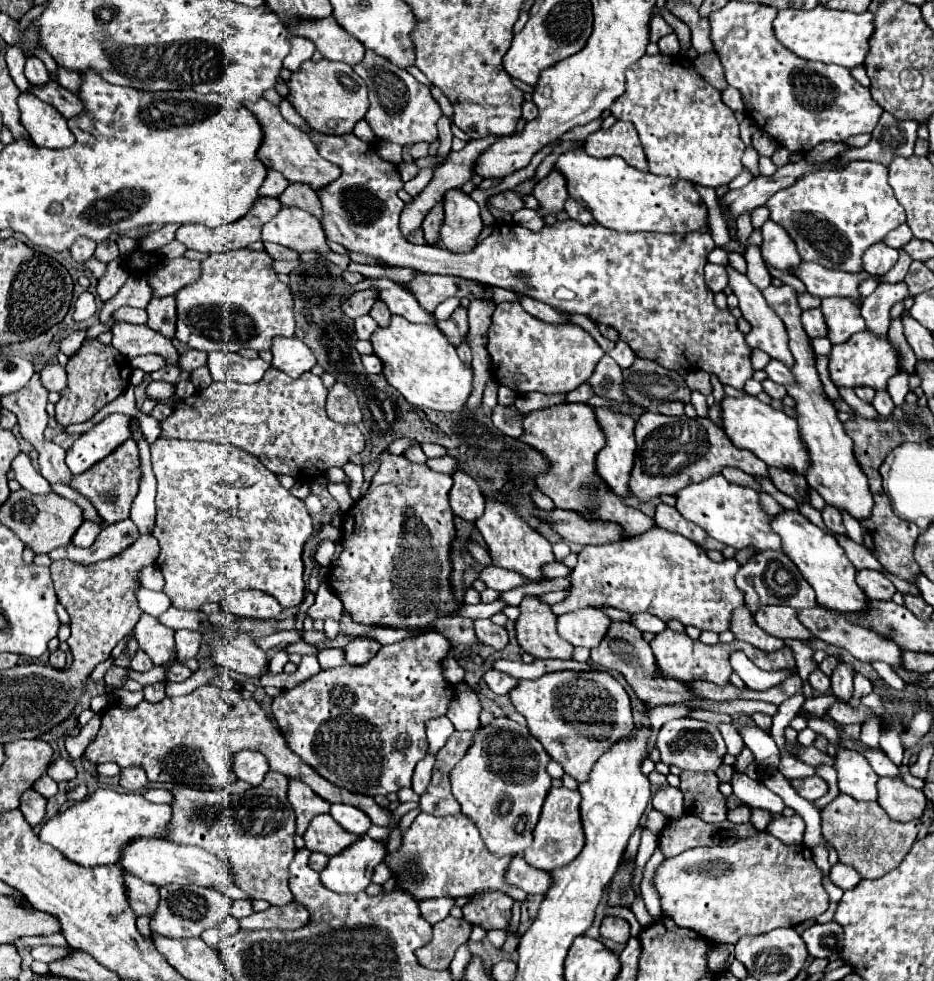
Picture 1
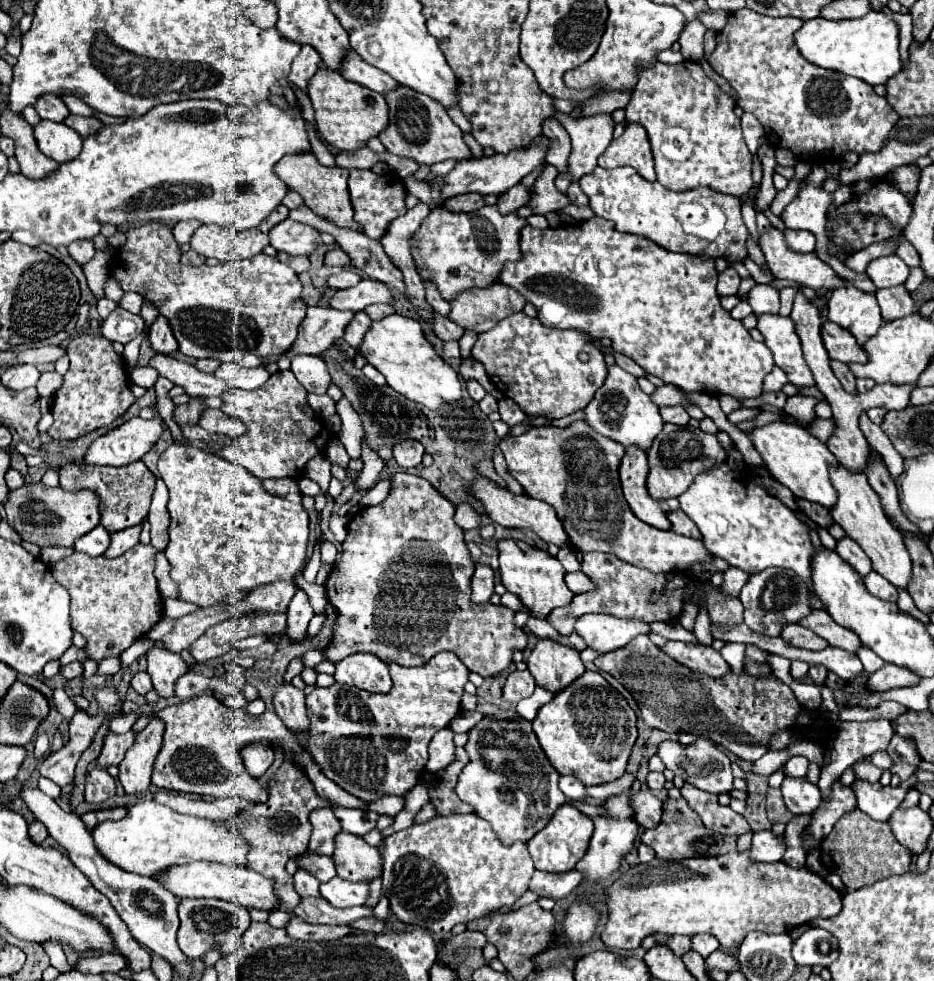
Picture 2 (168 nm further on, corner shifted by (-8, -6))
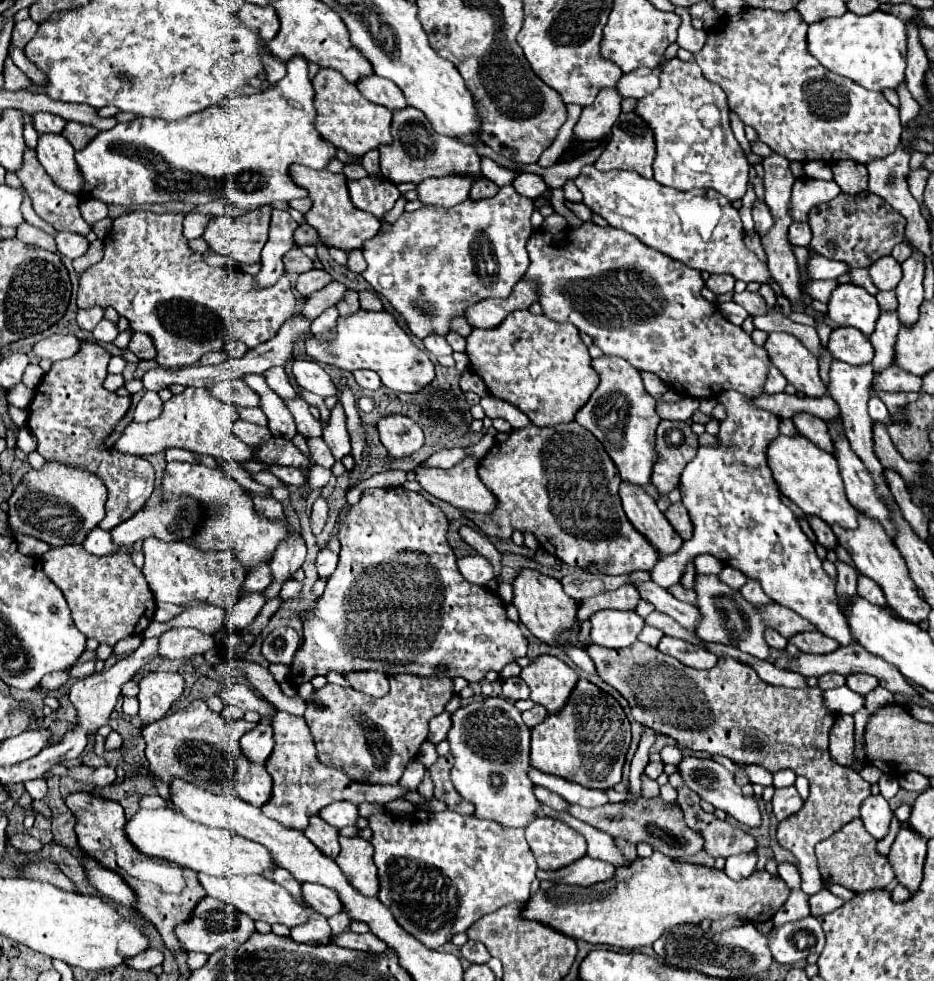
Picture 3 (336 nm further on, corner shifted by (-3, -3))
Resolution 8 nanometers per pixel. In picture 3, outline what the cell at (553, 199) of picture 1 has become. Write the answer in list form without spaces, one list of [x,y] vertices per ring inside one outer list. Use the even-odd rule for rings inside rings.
[[[606,88],[598,92],[598,98],[582,110],[578,124],[574,126],[574,134],[578,140],[592,142],[606,136],[612,124],[620,116],[620,102],[622,96],[616,88]]]

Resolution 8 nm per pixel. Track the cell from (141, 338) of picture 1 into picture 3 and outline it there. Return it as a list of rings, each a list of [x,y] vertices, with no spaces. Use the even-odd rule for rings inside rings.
[[[224,380],[214,386],[210,386],[212,396],[216,396],[222,402],[230,402],[244,408],[260,408],[260,396],[246,386],[244,380]]]

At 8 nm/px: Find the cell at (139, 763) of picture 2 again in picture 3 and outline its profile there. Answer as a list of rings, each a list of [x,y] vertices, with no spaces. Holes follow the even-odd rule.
[[[150,672],[140,680],[140,712],[138,716],[142,722],[156,722],[160,720],[172,706],[172,702],[182,694],[184,690],[184,678],[180,674],[170,672]]]

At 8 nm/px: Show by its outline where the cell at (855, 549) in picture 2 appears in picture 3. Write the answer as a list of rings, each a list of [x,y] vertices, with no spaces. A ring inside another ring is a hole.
[[[844,562],[836,564],[838,568],[838,578],[836,578],[836,594],[840,600],[852,600],[856,598],[856,578],[858,572],[854,568],[850,568]]]

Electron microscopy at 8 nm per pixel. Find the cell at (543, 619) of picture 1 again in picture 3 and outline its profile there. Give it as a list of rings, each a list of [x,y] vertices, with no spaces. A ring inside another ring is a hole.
[[[540,656],[522,668],[522,680],[530,688],[530,700],[542,704],[548,714],[558,714],[578,682],[578,674],[554,656]]]

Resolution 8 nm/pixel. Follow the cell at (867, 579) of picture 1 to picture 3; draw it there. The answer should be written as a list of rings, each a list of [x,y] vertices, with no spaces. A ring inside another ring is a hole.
[[[866,576],[858,578],[858,596],[866,598],[868,602],[872,602],[876,606],[886,606],[886,598],[884,598],[880,586],[876,582],[872,582],[870,578],[866,578]]]

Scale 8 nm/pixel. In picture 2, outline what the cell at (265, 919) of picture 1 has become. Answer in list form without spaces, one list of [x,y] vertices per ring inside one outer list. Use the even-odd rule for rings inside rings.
[[[293,917],[285,925],[285,931],[289,937],[301,939],[301,941],[331,941],[331,939],[339,939],[339,937],[351,933],[353,929],[351,927],[335,927],[335,925],[313,925],[299,917]]]

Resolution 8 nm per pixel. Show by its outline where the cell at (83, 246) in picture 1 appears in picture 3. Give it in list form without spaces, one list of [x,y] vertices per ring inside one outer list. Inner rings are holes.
[[[58,232],[54,236],[54,240],[58,246],[58,252],[66,258],[72,258],[72,260],[86,254],[86,250],[88,250],[88,240],[80,234],[74,234],[74,232]]]

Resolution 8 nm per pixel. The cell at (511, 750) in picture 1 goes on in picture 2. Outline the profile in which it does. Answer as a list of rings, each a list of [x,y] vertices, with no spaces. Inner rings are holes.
[[[483,719],[469,731],[465,751],[469,763],[463,767],[455,791],[481,819],[491,823],[503,845],[513,845],[515,841],[527,843],[549,823],[557,807],[567,801],[557,785],[557,769],[547,761],[535,733],[527,729],[523,729],[523,737],[517,741],[507,741],[505,735],[497,737],[497,729],[491,731],[491,719]]]

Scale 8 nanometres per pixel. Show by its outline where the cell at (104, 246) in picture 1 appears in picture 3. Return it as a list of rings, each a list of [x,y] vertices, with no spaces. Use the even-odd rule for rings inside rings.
[[[26,150],[26,152],[24,152],[24,164],[22,164],[22,168],[18,170],[18,178],[20,178],[20,182],[22,182],[24,190],[26,190],[26,194],[28,194],[30,200],[32,200],[34,212],[36,212],[44,222],[48,222],[54,230],[58,230],[58,232],[68,230],[68,232],[76,232],[76,234],[82,234],[82,236],[86,236],[86,234],[90,232],[90,226],[88,226],[88,224],[84,222],[84,218],[80,216],[78,198],[72,196],[72,194],[68,194],[68,192],[64,192],[64,190],[60,190],[60,188],[52,182],[52,178],[48,178],[48,174],[46,174],[46,170],[42,170],[42,164],[38,162],[34,150]]]

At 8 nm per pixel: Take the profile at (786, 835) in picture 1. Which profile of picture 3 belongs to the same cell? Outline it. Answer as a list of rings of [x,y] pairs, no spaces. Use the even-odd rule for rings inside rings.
[[[756,852],[730,856],[730,858],[726,860],[724,874],[728,874],[732,880],[742,880],[742,878],[748,878],[748,876],[754,872],[756,862],[758,862],[758,854],[756,854]]]

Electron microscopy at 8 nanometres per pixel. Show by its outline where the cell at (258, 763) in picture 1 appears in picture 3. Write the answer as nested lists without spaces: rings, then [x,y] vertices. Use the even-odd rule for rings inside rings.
[[[260,722],[256,728],[252,728],[250,732],[246,732],[246,734],[242,736],[240,744],[242,744],[242,752],[244,752],[252,762],[264,764],[264,762],[268,760],[268,756],[272,754],[272,748],[274,748],[272,726]]]

